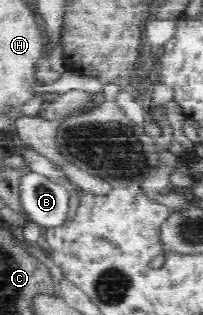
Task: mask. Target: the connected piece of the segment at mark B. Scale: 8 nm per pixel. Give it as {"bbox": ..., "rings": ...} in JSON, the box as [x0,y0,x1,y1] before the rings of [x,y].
{"bbox":[19,170,69,229],"rings":[[[25,170],[19,179],[21,208],[33,223],[46,229],[56,229],[67,221],[69,192],[39,173]]]}

